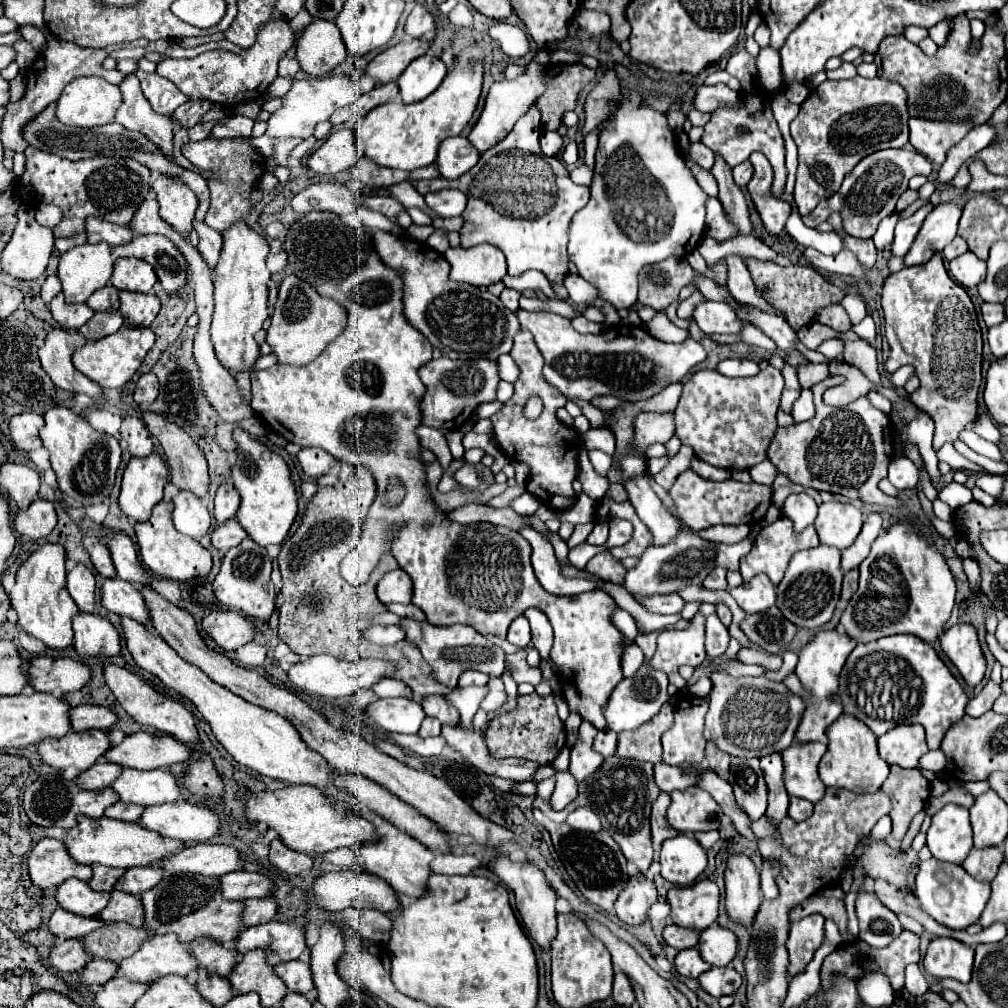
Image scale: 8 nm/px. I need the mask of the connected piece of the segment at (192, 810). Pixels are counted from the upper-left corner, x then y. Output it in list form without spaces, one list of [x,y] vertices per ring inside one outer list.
[[[182,799],[166,805],[146,807],[138,823],[160,833],[162,837],[182,841],[184,845],[208,841],[220,829],[220,819],[210,807]]]

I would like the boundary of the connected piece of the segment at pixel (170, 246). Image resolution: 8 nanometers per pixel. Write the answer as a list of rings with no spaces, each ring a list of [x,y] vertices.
[[[162,235],[134,237],[126,245],[112,247],[112,257],[136,257],[150,263],[166,291],[176,291],[186,283],[186,259],[182,259],[174,243]]]

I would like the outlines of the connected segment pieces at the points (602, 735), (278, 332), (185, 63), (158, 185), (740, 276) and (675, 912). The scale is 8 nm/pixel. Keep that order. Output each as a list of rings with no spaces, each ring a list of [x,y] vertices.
[[[610,729],[598,731],[598,735],[594,739],[594,751],[600,753],[602,757],[612,757],[614,747],[616,747],[616,733],[610,731]]]
[[[288,275],[278,289],[278,301],[274,305],[266,341],[280,365],[304,367],[312,363],[322,353],[322,349],[344,331],[344,325],[346,311],[338,303],[320,297],[308,283],[302,283],[302,279]]]
[[[272,19],[270,23],[266,23],[266,27],[262,27],[256,43],[246,51],[244,57],[238,57],[238,55],[228,53],[228,51],[206,51],[194,59],[164,59],[158,63],[156,73],[170,79],[174,85],[178,85],[178,89],[184,95],[188,95],[190,99],[194,99],[194,97],[196,99],[210,99],[212,103],[222,103],[222,105],[236,105],[242,101],[260,101],[260,97],[266,93],[270,83],[276,79],[280,59],[288,53],[288,49],[292,45],[294,45],[294,33],[292,33],[288,21]]]
[[[158,175],[152,181],[152,189],[160,205],[160,217],[182,237],[188,237],[198,207],[196,195],[178,179],[170,179],[164,175]]]
[[[730,257],[730,259],[726,259],[726,263],[728,263],[728,291],[732,293],[732,297],[736,301],[785,319],[782,311],[778,311],[772,303],[762,299],[762,295],[758,293],[754,281],[752,281],[752,275],[742,259]]]
[[[698,881],[690,887],[672,887],[668,891],[668,905],[672,907],[670,911],[670,919],[672,923],[680,925],[680,927],[688,927],[694,931],[702,931],[706,927],[710,927],[716,917],[718,917],[718,901],[720,901],[720,889],[714,881]]]

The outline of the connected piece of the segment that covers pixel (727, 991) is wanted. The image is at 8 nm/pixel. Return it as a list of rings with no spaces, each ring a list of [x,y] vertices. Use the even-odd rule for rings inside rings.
[[[712,967],[710,971],[702,973],[698,981],[706,993],[712,997],[722,997],[736,993],[736,989],[742,985],[742,975],[732,967]]]

